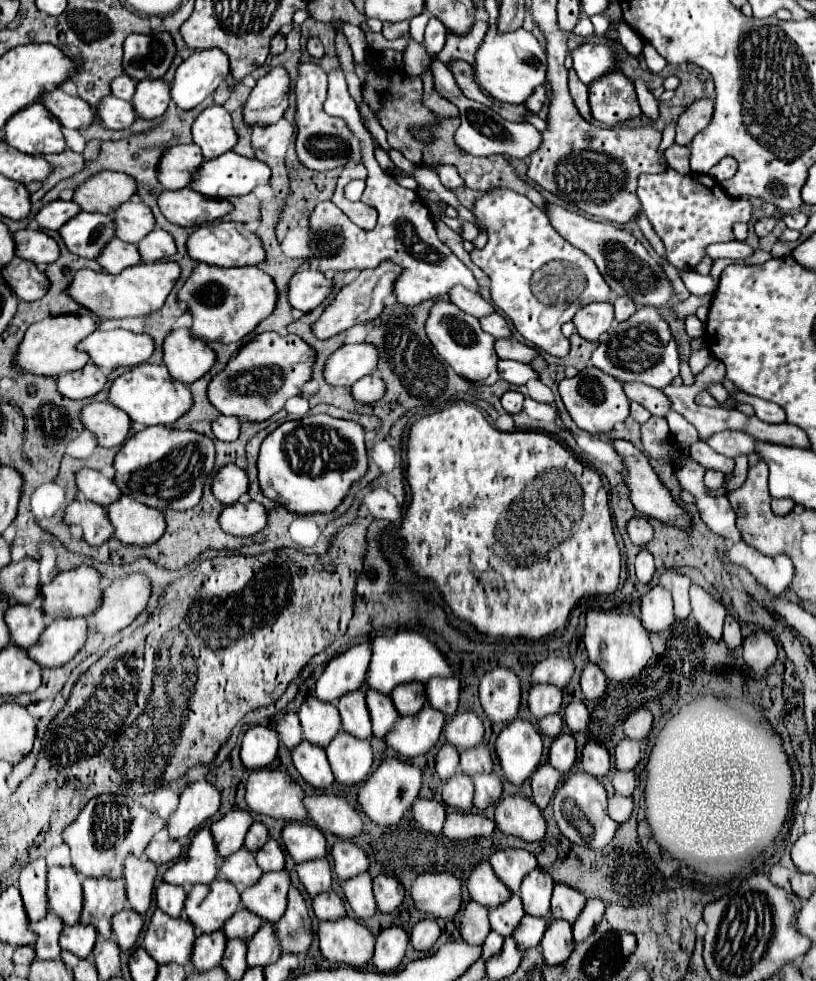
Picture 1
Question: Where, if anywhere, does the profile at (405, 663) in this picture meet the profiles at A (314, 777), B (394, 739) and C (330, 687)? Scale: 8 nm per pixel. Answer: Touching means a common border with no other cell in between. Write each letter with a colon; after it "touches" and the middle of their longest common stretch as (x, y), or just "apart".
A: apart
B: apart
C: touches (370, 659)

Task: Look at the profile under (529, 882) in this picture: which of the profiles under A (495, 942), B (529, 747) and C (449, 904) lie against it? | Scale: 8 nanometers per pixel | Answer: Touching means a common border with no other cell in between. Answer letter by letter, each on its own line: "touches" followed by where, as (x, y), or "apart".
A: apart
B: apart
C: apart

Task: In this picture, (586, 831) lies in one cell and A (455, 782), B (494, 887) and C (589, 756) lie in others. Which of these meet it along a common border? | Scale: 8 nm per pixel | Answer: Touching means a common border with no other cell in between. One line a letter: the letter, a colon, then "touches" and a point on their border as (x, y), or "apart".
A: apart
B: apart
C: touches (590, 773)

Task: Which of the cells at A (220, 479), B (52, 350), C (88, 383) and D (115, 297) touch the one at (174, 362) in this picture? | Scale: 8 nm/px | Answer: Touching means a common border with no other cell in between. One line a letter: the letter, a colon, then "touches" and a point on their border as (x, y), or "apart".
A: apart
B: apart
C: apart
D: apart

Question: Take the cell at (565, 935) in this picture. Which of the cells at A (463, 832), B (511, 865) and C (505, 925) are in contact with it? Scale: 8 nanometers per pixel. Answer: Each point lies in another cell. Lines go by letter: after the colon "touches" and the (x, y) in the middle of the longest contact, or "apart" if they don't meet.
A: apart
B: apart
C: apart

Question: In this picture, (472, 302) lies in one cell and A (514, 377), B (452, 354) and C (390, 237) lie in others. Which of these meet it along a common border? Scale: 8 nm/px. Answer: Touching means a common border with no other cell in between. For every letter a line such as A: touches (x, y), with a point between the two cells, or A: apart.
A: apart
B: touches (461, 309)
C: touches (463, 287)

